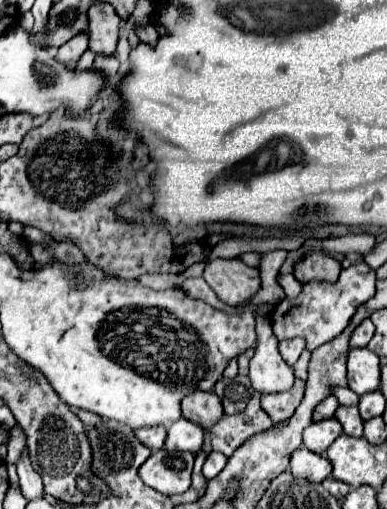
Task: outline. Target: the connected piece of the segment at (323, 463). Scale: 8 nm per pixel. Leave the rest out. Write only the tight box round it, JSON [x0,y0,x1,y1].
[290,446,332,482]

